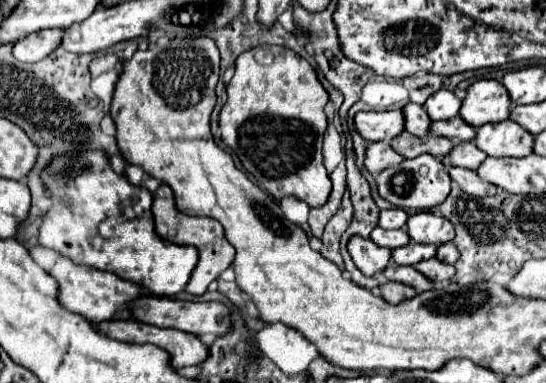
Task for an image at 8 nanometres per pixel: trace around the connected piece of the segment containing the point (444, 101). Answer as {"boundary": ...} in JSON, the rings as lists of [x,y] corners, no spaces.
{"boundary":[[[441,88],[439,92],[435,92],[433,96],[429,96],[425,100],[423,108],[431,120],[447,120],[447,118],[455,118],[459,114],[461,100],[451,90]]]}

